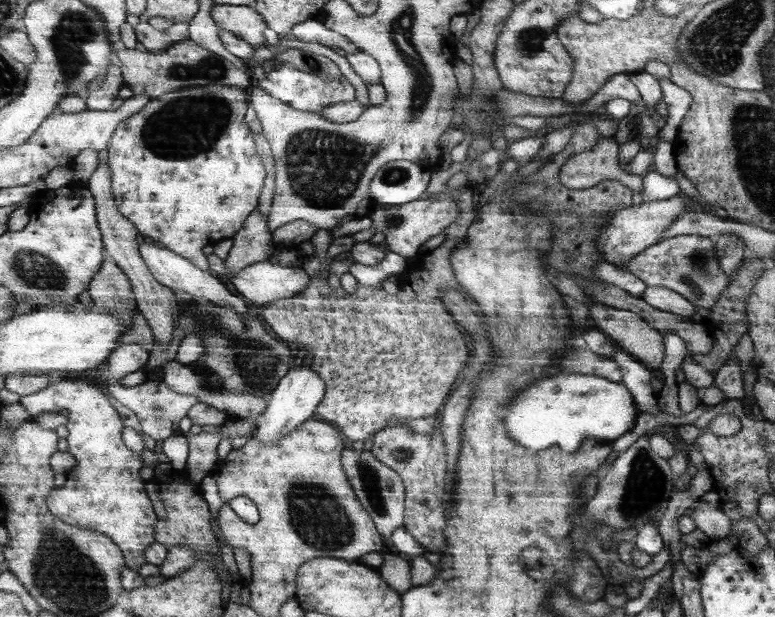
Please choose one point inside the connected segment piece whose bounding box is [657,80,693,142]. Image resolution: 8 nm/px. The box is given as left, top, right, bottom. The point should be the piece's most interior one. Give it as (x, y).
(678, 102)

